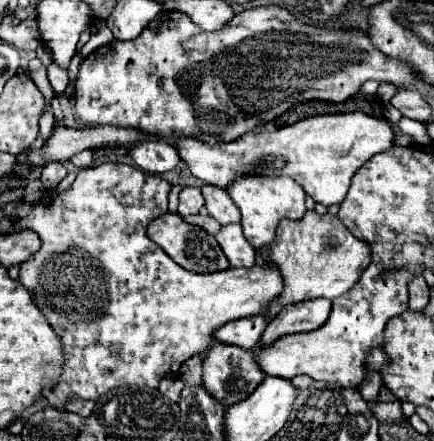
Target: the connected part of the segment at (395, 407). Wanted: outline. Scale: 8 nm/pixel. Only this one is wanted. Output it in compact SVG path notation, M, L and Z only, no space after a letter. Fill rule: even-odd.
M390 402L390 404L370 404L374 416L378 418L378 422L388 422L388 424L398 424L402 420L406 420L400 412L400 402Z

